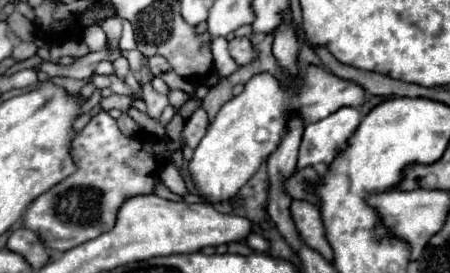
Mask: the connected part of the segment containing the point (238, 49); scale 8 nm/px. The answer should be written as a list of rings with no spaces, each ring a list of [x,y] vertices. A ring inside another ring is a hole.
[[[247,37],[231,39],[229,41],[229,53],[231,53],[231,57],[235,59],[237,65],[251,63],[257,57],[257,53],[255,53],[255,49],[253,49],[253,45],[251,45],[251,41]]]

